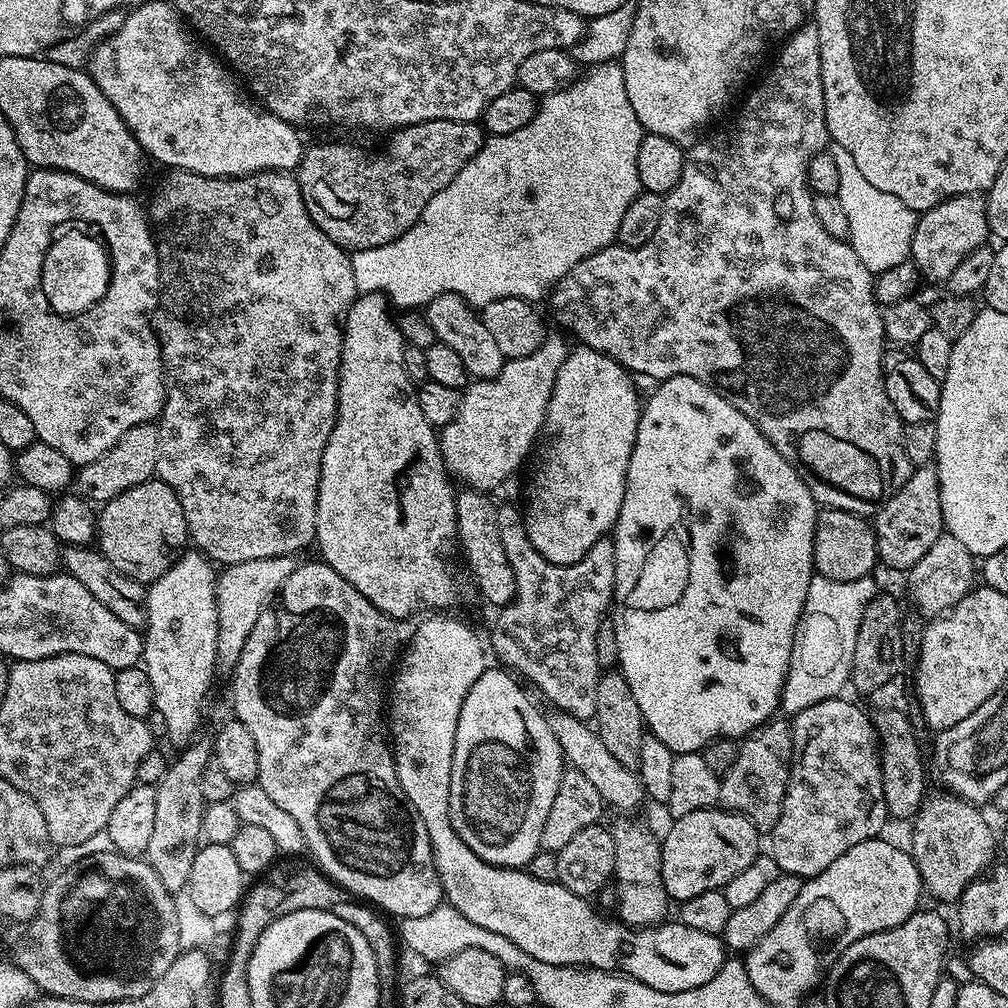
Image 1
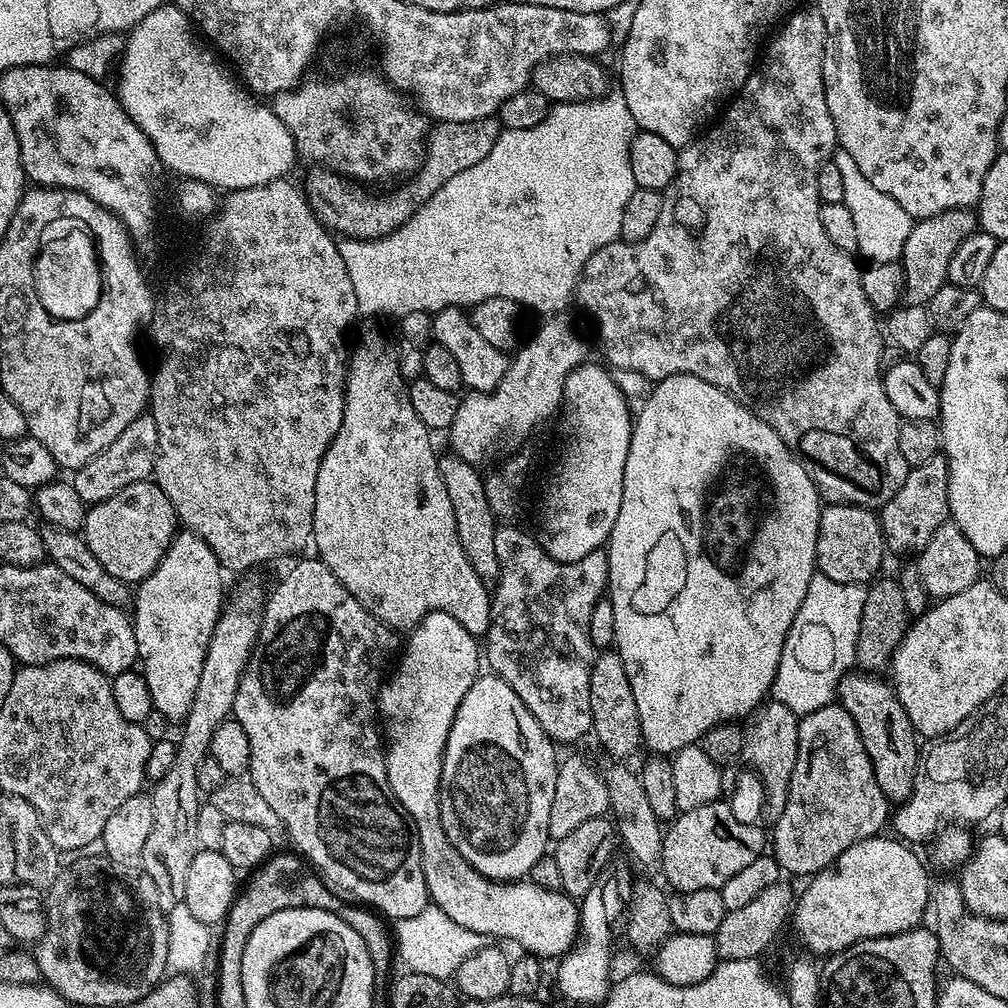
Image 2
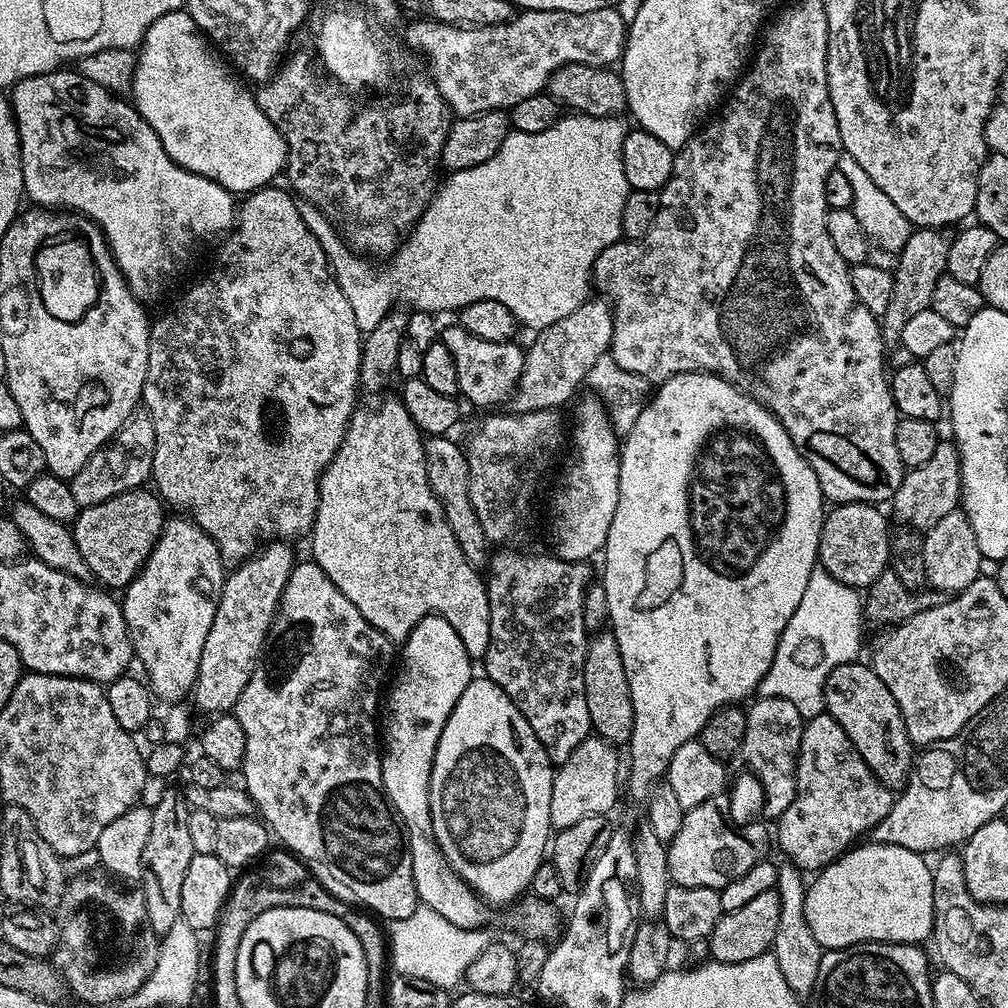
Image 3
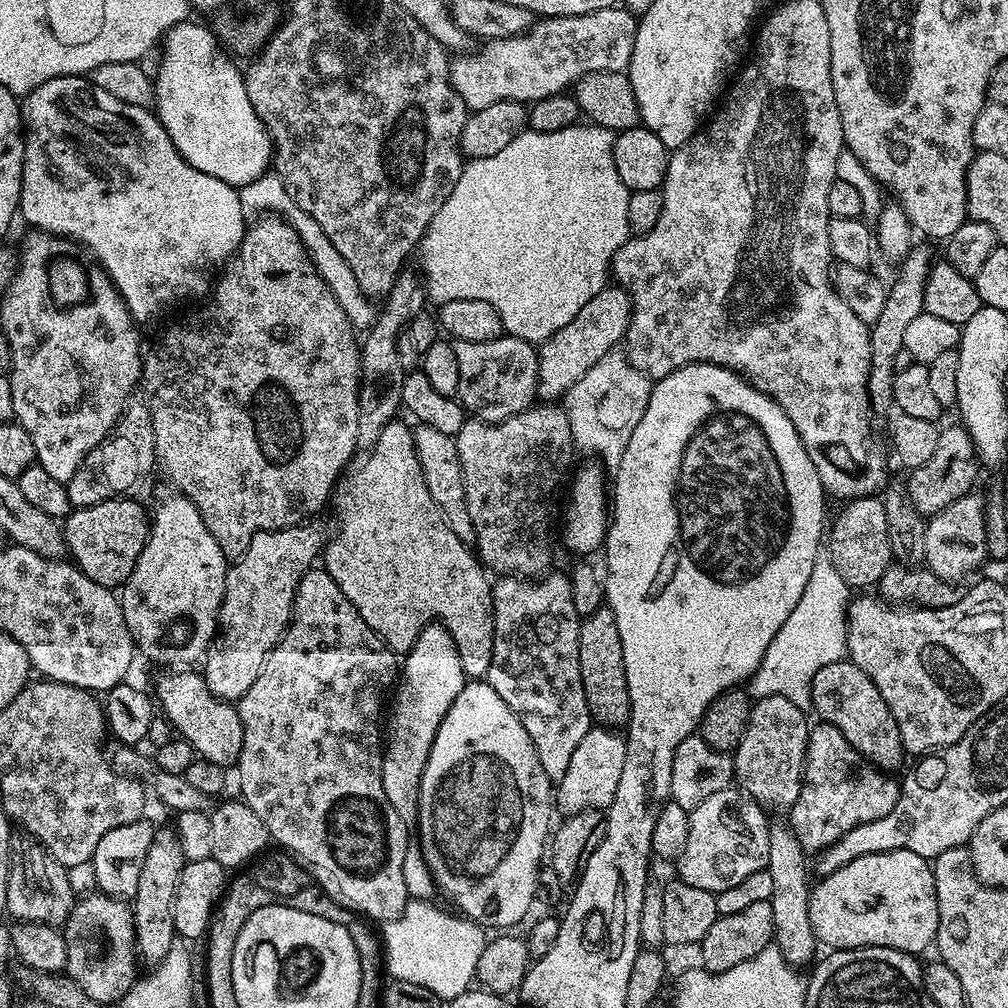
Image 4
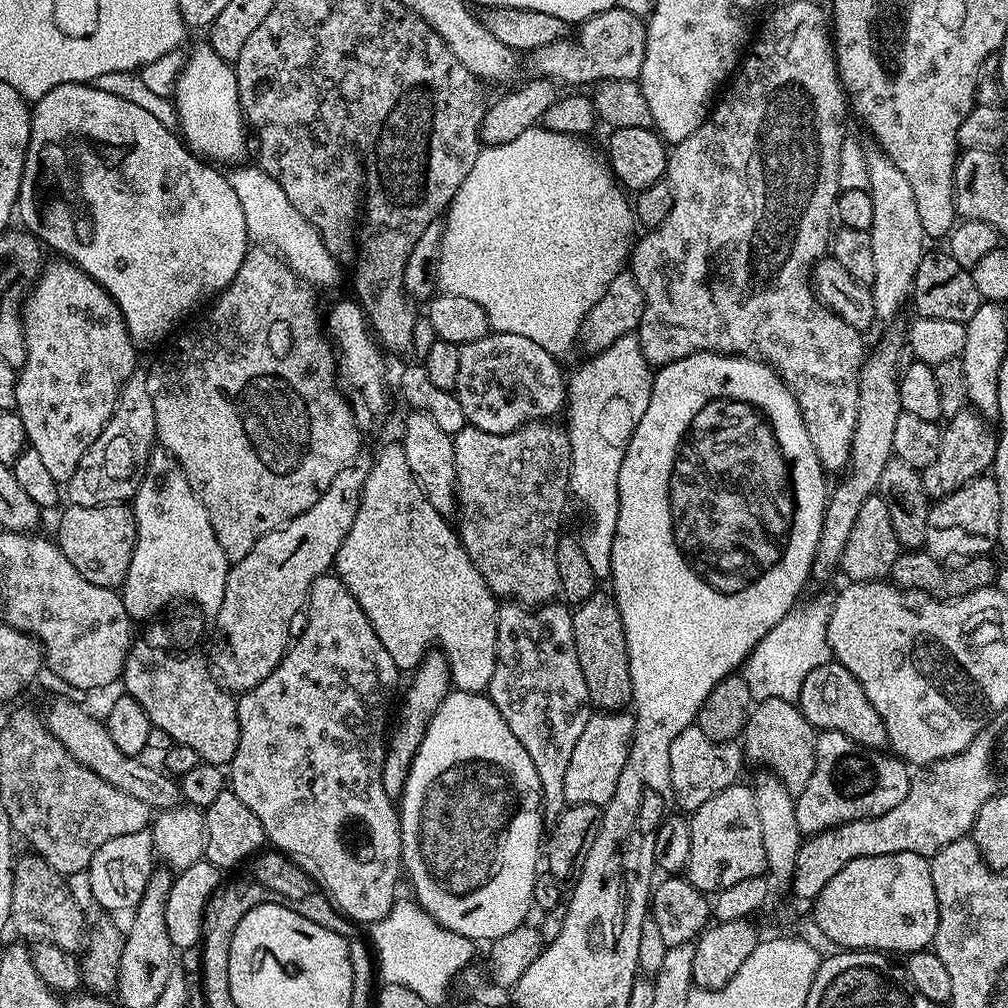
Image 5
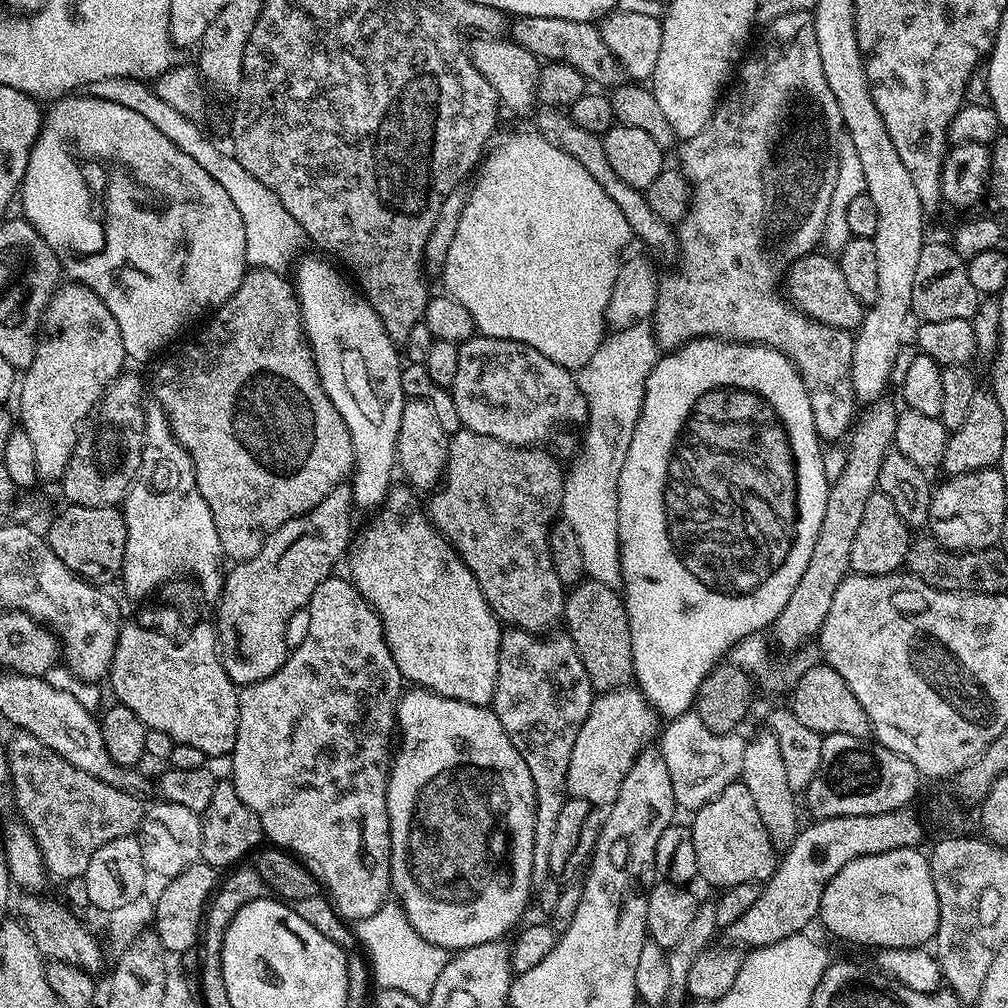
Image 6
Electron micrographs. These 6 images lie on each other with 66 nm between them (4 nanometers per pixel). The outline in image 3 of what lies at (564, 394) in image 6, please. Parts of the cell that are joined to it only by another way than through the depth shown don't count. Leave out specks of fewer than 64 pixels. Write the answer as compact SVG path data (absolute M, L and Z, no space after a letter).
M452 322L448 329L443 329L442 342L450 354L454 354L454 366L458 366L458 386L460 396L465 401L469 400L476 408L490 408L486 410L496 410L499 404L507 405L513 392L516 391L516 383L520 381L520 375L524 369L525 349L519 348L516 342L503 340L502 342L490 342L486 338L478 338L470 334L470 330L461 328L459 323Z

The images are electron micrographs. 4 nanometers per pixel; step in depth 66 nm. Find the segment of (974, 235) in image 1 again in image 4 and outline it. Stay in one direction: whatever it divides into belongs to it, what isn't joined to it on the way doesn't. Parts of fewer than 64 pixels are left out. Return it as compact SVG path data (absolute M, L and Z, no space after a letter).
M917 243L904 259L899 263L900 270L896 274L896 281L888 288L886 306L882 306L882 314L870 325L870 374L868 375L868 402L871 411L877 417L884 416L893 411L894 405L894 378L898 371L896 359L904 352L906 342L906 329L908 323L924 311L924 291L928 275L934 263L932 252L927 243Z

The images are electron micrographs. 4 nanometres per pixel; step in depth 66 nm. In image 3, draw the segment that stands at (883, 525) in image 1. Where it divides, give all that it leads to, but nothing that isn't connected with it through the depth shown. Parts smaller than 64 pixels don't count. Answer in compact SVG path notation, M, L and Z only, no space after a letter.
M941 439L938 446L934 446L934 455L922 466L907 469L902 478L902 486L892 495L890 507L891 515L901 521L905 528L911 528L921 534L933 528L946 514L957 511L960 504L960 455L955 443L951 439Z

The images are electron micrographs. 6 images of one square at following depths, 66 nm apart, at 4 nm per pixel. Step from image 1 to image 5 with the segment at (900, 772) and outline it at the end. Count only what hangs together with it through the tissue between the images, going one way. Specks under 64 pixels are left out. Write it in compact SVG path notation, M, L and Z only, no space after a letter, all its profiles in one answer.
M829 662L818 666L818 670L810 670L810 674L806 674L806 682L802 682L798 707L806 722L810 722L817 730L846 734L846 738L869 750L884 750L889 747L886 726L882 718L878 718L878 710L870 706L866 690L862 690L858 678L854 678L846 666Z

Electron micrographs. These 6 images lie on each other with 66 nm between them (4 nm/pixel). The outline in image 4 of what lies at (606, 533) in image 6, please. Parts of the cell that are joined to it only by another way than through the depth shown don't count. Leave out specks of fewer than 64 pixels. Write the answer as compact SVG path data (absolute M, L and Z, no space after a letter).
M614 347L570 390L562 397L562 407L568 416L572 442L577 449L589 452L605 469L614 470L622 462L622 454L626 454L626 446L630 442L630 434L634 434L634 426L642 422L642 414L646 414L646 406L650 402L653 381L646 374L639 372L628 361L627 351Z

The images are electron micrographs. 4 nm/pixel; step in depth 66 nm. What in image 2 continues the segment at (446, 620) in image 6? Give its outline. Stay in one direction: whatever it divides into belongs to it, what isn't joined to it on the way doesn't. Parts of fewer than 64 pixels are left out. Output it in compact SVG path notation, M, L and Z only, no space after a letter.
M372 328L366 329L350 352L348 381L344 383L344 421L342 426L338 426L338 434L334 434L334 442L330 442L318 466L318 482L314 482L312 544L314 549L316 548L315 555L331 570L334 578L338 578L338 582L342 582L342 586L346 586L346 590L350 590L350 594L358 598L358 602L366 611L374 614L374 618L378 618L389 628L411 630L426 614L445 612L450 614L450 618L458 618L458 622L462 622L462 626L466 626L466 630L470 630L472 636L484 638L487 637L490 626L490 588L485 581L478 578L474 566L470 566L470 558L466 558L466 550L462 550L462 542L458 542L458 526L454 522L454 510L450 510L450 494L446 494L446 482L442 482L438 451L436 452L435 446L432 445L432 436L433 433L422 422L422 418L414 414L408 384L399 370L397 353L388 349L382 333L375 332Z

